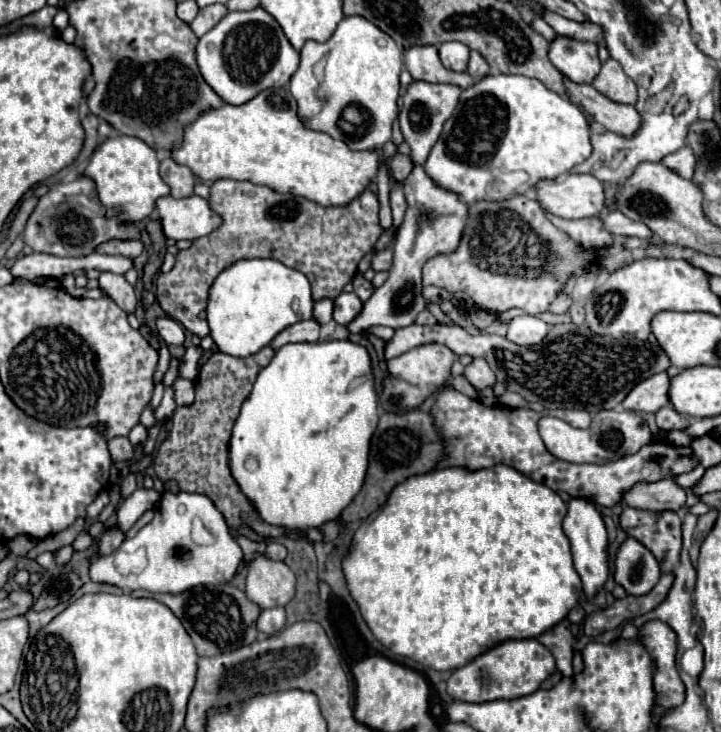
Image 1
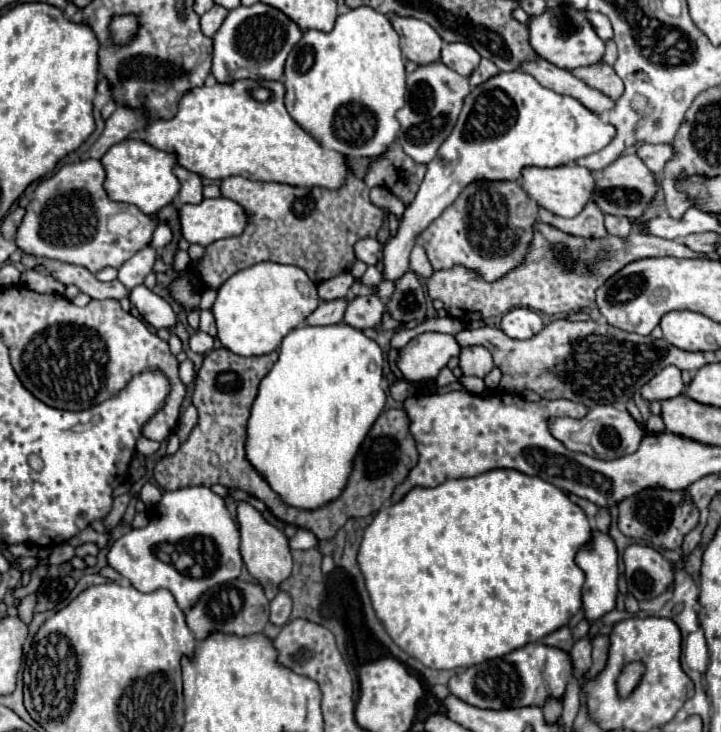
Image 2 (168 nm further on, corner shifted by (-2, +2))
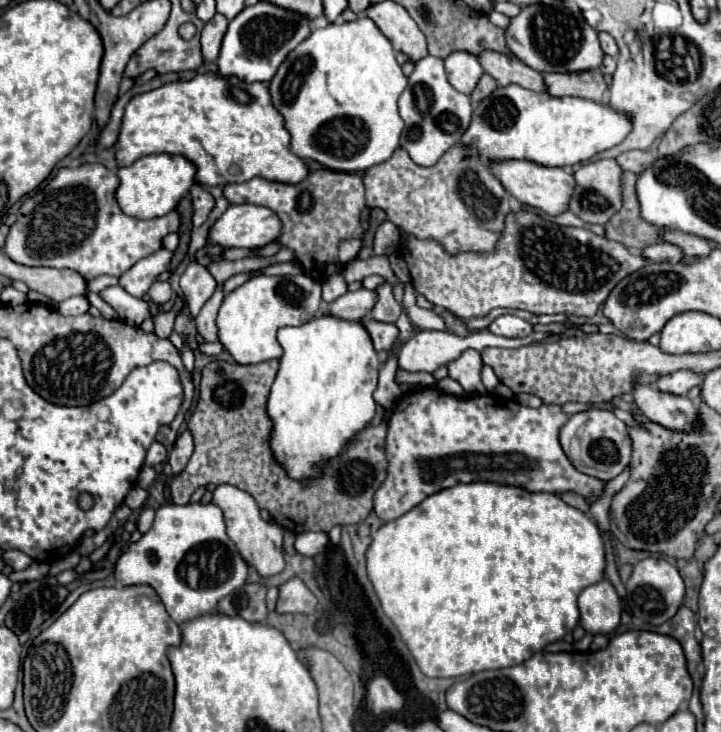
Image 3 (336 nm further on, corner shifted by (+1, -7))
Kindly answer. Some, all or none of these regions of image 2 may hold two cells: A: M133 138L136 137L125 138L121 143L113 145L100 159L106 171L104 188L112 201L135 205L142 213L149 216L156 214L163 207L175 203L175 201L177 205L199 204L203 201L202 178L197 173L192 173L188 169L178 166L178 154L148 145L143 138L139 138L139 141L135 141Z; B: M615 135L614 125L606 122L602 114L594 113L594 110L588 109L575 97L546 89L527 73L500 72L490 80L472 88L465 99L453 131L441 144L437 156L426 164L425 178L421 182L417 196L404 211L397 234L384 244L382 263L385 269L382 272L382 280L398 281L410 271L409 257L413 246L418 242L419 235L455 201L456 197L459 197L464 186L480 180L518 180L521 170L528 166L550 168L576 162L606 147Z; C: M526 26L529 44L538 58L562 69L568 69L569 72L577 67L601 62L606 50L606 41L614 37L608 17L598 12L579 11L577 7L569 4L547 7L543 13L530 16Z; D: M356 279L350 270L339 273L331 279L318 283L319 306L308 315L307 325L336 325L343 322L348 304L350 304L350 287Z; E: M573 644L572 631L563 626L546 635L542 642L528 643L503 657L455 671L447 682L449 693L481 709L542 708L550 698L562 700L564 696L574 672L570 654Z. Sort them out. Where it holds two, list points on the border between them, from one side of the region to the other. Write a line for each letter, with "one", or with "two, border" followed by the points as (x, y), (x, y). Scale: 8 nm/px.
A: two, border (177, 165), (173, 169), (180, 184), (176, 200)
B: one
C: two, border (586, 11), (585, 15), (591, 26), (605, 42)
D: two, border (349, 295), (342, 298), (320, 301)
E: two, border (542, 641), (544, 644), (556, 646), (569, 652)

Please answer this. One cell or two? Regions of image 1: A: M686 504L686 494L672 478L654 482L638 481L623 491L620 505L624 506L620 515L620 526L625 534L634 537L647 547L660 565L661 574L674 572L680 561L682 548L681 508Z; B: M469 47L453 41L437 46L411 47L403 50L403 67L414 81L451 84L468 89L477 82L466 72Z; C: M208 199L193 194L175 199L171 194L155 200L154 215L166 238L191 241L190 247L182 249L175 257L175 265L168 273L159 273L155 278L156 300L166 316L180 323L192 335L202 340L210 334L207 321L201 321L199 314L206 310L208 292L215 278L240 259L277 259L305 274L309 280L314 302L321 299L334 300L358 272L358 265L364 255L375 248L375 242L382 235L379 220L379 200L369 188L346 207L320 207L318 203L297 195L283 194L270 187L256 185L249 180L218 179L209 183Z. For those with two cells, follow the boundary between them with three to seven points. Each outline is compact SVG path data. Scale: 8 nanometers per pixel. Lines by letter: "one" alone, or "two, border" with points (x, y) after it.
A: two, border (624, 506), (632, 506), (655, 512), (662, 510), (675, 510), (679, 512)
B: two, border (436, 48), (440, 61), (445, 66), (452, 70), (465, 72)
C: two, border (208, 199), (208, 206), (219, 215), (221, 221), (213, 230), (191, 241)

